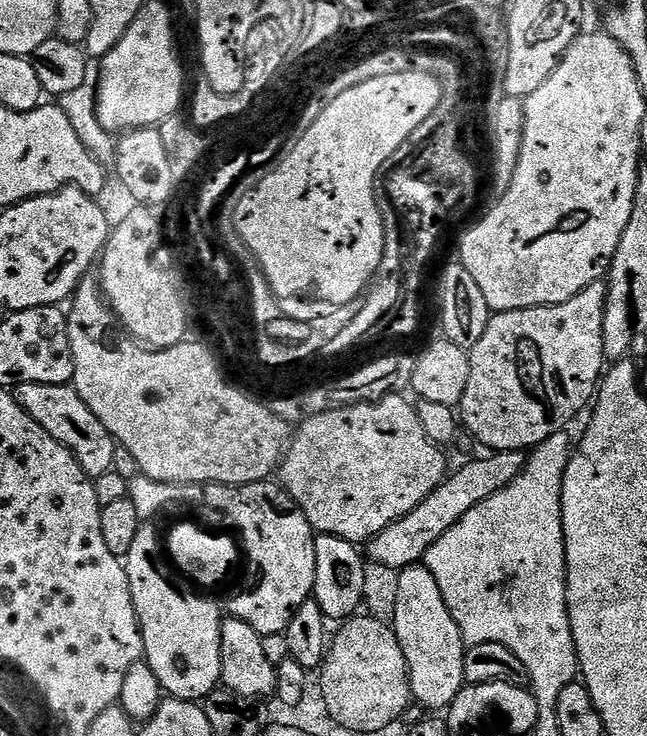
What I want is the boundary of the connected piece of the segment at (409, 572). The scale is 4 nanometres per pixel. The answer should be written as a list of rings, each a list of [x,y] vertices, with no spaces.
[[[423,563],[399,569],[398,573],[397,602],[390,623],[396,631],[398,646],[402,646],[402,654],[406,658],[412,699],[426,710],[446,710],[466,687],[464,639],[458,630],[458,622],[454,622],[450,610],[446,610],[442,590],[438,590],[434,574],[430,574]]]

